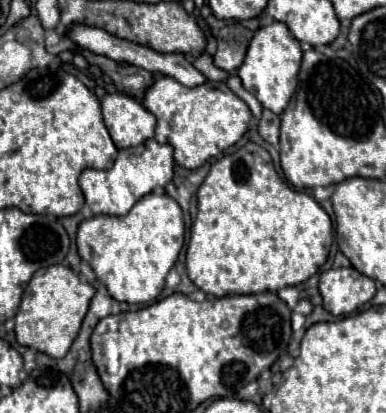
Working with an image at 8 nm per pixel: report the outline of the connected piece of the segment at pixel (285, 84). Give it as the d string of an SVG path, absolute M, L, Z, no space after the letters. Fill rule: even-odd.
M273 21L273 23L263 25L255 31L253 39L249 41L245 59L243 59L241 67L237 69L237 75L241 77L243 87L249 93L253 93L265 109L271 109L273 113L281 115L283 109L287 107L295 87L297 87L297 73L299 73L299 65L301 65L301 55L303 55L301 45L289 33L285 23Z

